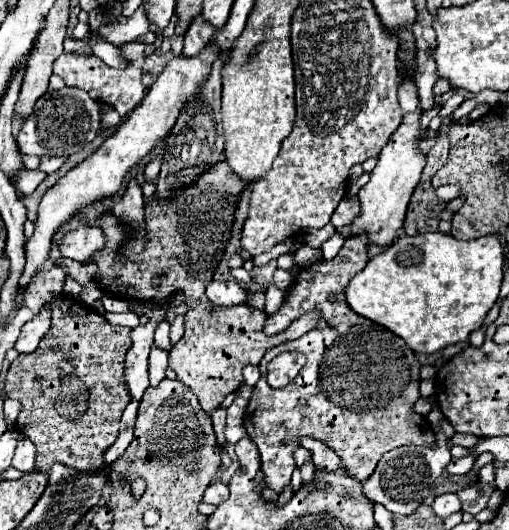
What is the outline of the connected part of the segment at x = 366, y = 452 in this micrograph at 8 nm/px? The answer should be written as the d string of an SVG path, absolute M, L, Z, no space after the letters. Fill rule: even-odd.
M365 234L349 236L333 260L313 262L299 270L299 274L293 278L293 282L287 290L287 296L303 296L303 302L305 302L303 308L307 308L307 310L317 308L321 312L321 324L315 330L307 332L305 336L301 336L293 342L285 342L281 346L267 350L263 360L259 362L262 376L253 388L253 396L245 410L243 424L245 424L249 438L257 444L257 448L261 452L261 470L265 472L265 484L269 488L273 488L277 494L291 482L291 472L295 468L293 450L299 446L301 436L311 436L311 438L317 438L323 444L327 444L343 460L345 470L351 472L351 476L355 476L361 482L365 482L375 472L375 466L385 452L399 448L399 446L411 446L411 444L433 448L437 442L429 420L415 412L415 402L419 400L421 364L415 358L413 350L387 328L377 326L377 324L369 322L367 318L355 314L345 302L345 286L357 272L361 272L365 268L367 260L369 260L367 248L369 248L369 240ZM331 294L335 296L335 300L329 300ZM285 350L303 352L307 356L307 362L293 382L289 382L281 390L273 390L265 382L267 380L267 364L269 364L269 360L273 360L277 354L281 354Z

